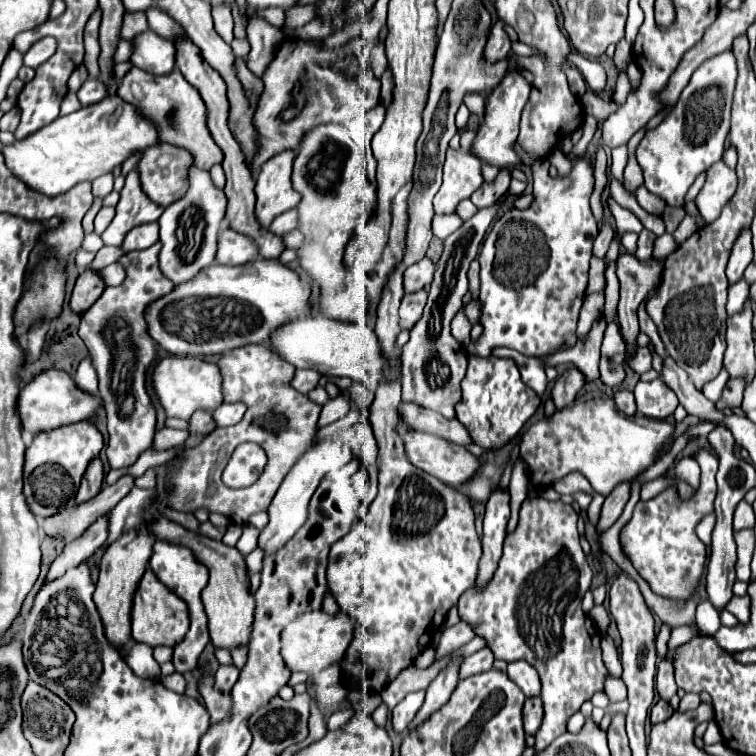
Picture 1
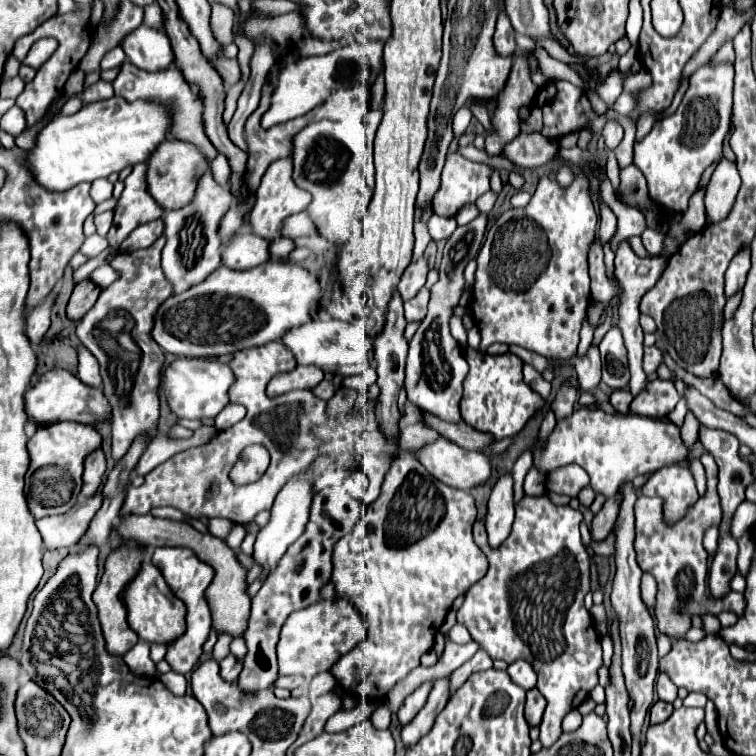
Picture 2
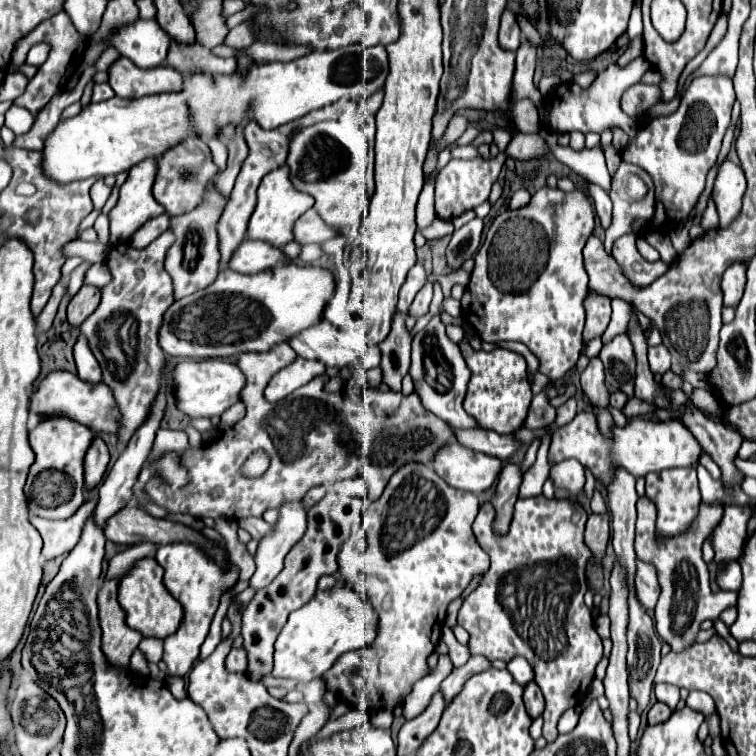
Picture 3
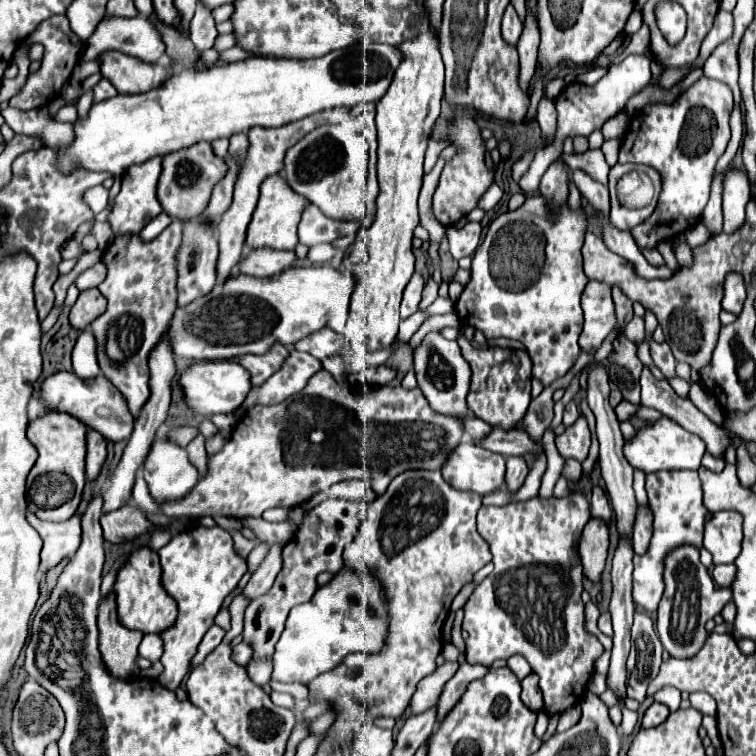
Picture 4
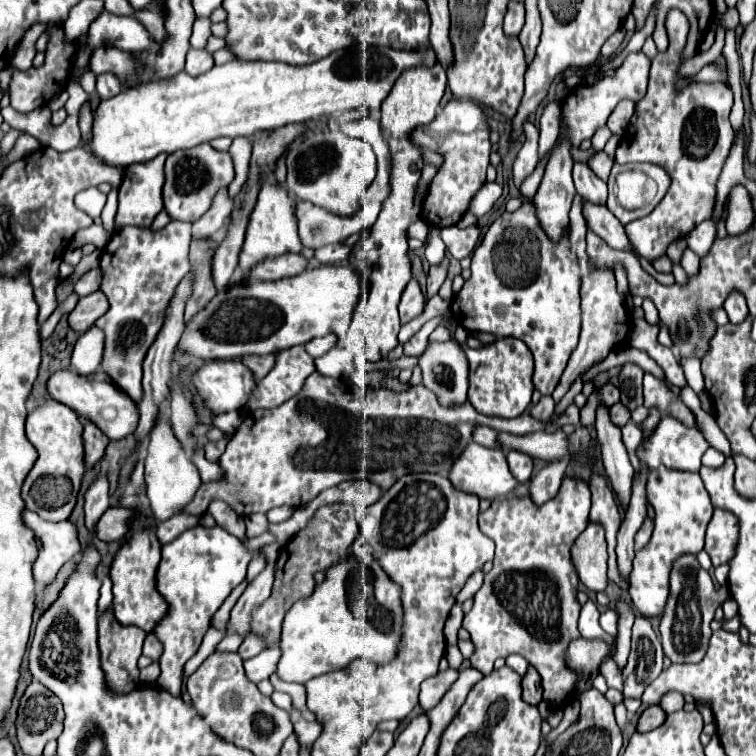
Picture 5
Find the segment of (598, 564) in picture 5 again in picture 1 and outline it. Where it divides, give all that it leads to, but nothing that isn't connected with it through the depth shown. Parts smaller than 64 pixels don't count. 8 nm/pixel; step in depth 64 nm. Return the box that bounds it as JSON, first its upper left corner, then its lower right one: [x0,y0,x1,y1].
[596,482,632,534]

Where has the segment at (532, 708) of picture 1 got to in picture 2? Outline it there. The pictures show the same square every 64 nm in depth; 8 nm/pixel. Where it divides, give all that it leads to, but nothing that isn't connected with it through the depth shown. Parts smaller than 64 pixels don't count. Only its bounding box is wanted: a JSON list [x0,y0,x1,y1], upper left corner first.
[524,688,546,726]

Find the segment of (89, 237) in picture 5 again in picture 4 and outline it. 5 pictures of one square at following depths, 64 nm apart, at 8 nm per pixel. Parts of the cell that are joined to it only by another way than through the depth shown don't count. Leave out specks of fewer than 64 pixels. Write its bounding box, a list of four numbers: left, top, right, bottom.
[92,222,114,250]

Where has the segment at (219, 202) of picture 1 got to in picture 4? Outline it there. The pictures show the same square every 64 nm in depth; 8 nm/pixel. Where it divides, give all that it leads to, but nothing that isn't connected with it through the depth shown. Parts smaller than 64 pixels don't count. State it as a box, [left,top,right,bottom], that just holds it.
[176,218,218,304]

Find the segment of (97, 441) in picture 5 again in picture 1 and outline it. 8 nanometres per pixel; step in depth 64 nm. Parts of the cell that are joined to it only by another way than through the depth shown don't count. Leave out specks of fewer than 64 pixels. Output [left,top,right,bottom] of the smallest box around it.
[72,458,104,506]

